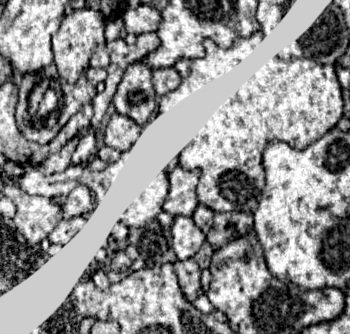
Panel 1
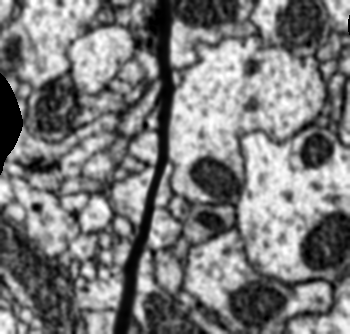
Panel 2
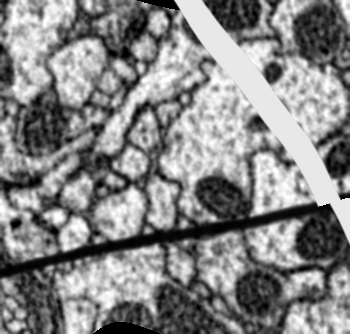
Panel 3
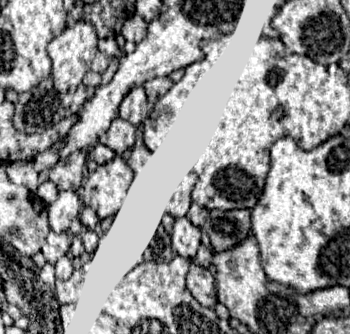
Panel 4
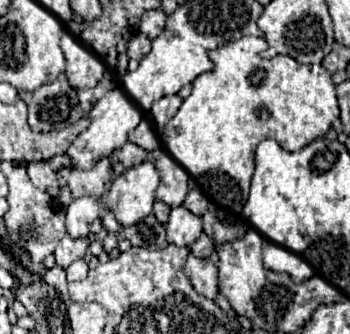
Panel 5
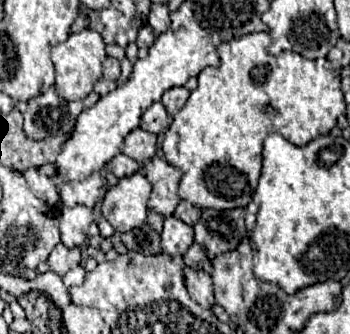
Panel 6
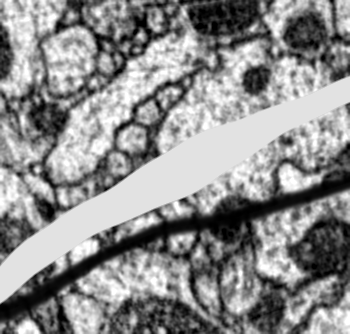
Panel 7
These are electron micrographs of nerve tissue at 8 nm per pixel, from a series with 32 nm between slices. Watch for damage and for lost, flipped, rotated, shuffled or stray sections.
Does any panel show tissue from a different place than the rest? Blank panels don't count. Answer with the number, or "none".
none

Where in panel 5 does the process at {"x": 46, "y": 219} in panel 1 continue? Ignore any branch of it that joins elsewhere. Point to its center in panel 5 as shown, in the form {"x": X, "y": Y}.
{"x": 36, "y": 221}

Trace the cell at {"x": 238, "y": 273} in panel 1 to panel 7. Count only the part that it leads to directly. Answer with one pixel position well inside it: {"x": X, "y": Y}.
{"x": 266, "y": 314}

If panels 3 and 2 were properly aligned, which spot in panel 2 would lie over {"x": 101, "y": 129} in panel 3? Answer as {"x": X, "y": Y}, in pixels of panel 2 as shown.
{"x": 119, "y": 115}

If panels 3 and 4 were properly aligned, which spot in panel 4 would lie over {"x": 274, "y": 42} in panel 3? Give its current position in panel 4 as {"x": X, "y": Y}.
{"x": 276, "y": 45}

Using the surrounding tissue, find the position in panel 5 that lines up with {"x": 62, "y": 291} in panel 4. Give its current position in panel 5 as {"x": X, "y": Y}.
{"x": 72, "y": 291}

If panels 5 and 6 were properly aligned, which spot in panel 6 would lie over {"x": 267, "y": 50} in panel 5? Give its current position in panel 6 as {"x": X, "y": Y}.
{"x": 271, "y": 45}

